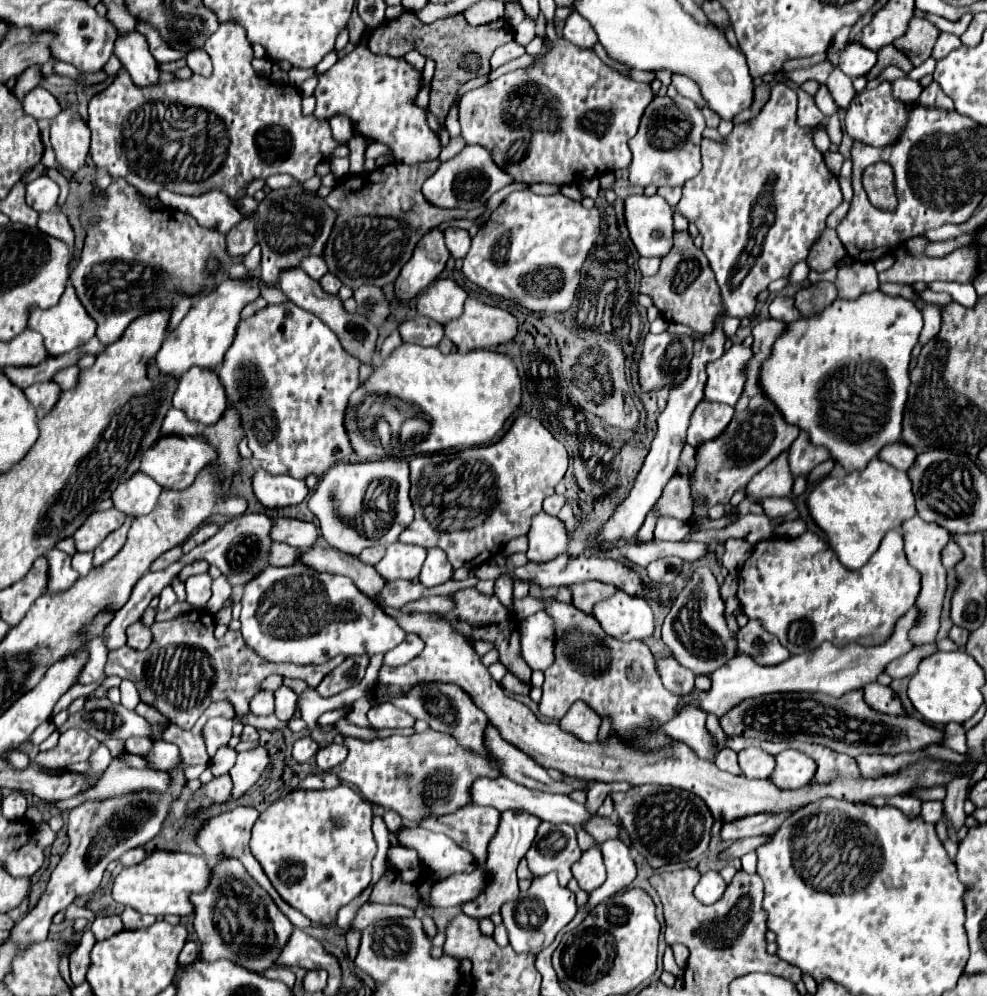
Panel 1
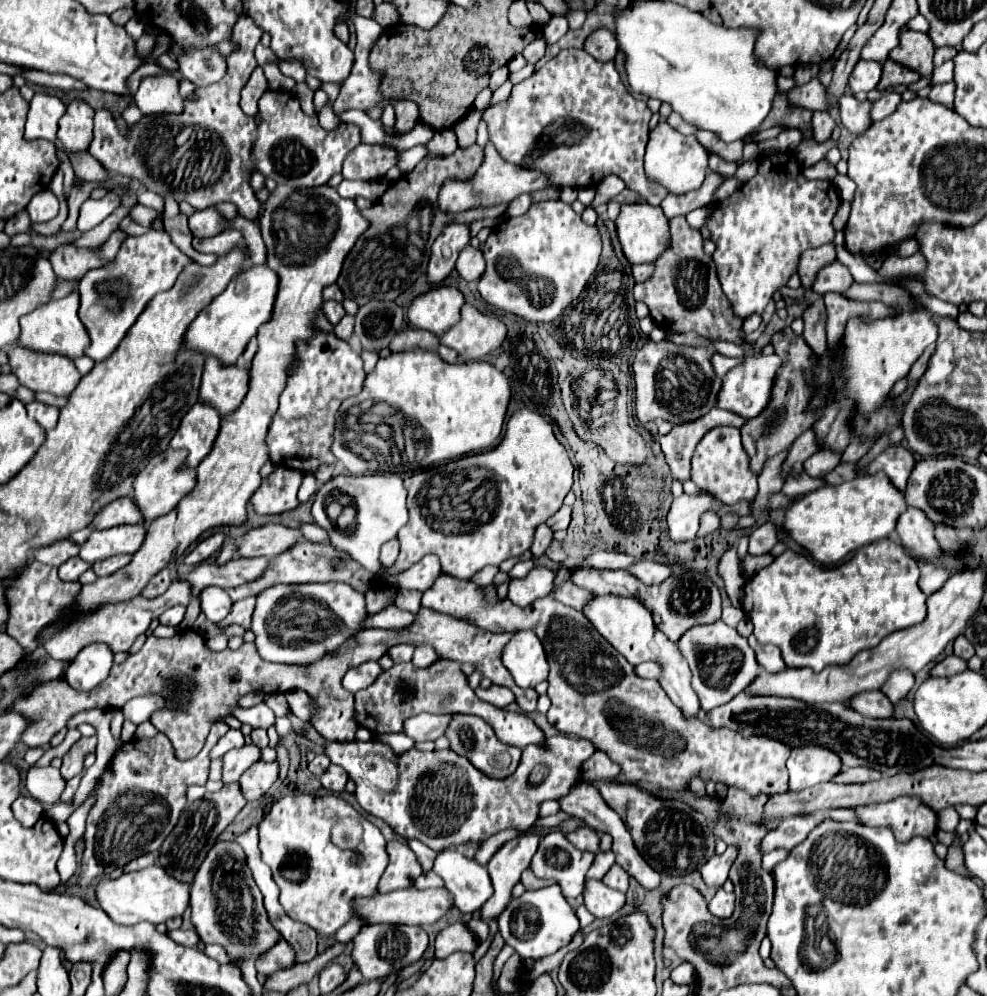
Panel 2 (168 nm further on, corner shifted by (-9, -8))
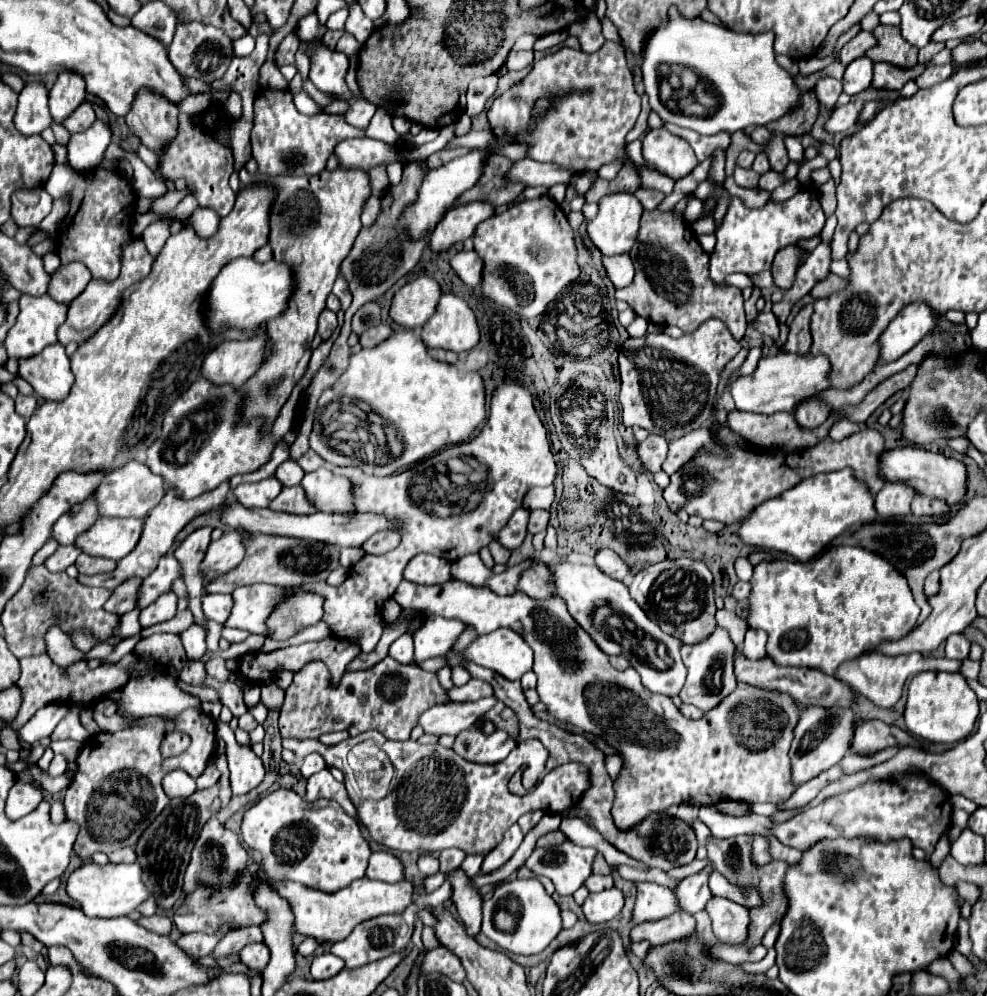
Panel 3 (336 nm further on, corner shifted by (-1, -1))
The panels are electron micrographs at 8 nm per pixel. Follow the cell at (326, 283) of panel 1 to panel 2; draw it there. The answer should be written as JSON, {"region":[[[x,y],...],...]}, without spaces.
{"region":[[[329,299],[329,301],[323,301],[323,311],[325,311],[327,319],[329,319],[333,325],[337,325],[337,323],[339,323],[339,319],[345,315],[345,309],[343,309],[343,305],[341,305],[339,301],[333,301],[333,299]]]}

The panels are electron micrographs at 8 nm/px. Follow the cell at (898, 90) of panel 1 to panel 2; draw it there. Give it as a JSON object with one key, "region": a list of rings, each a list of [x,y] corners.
{"region":[[[897,91],[885,93],[885,95],[883,95],[881,99],[877,99],[875,105],[873,105],[873,121],[881,121],[881,119],[885,119],[887,115],[891,115],[893,111],[897,111],[897,107],[899,107],[901,101],[903,101],[903,99],[901,99],[901,93],[897,93]]]}

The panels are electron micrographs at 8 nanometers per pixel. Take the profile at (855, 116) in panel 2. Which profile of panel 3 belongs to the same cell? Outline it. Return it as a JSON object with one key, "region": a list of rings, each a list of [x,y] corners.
{"region":[[[829,76],[819,78],[815,82],[815,86],[813,86],[813,92],[821,100],[821,104],[835,104],[837,102],[837,96],[841,94],[841,90],[843,90],[841,82],[835,80],[835,78],[829,78]]]}

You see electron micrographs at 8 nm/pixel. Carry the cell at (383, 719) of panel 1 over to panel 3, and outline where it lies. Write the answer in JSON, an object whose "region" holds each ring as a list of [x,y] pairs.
{"region":[[[481,698],[475,702],[459,702],[459,704],[435,704],[433,708],[429,708],[427,712],[421,714],[419,718],[419,726],[423,726],[423,730],[427,734],[451,734],[457,736],[459,732],[471,728],[477,720],[481,720],[493,706],[495,706],[497,698]]]}

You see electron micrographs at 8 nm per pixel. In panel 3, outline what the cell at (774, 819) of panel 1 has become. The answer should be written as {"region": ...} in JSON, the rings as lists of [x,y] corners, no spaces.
{"region":[[[707,866],[705,870],[701,870],[693,876],[687,876],[685,880],[679,882],[677,898],[679,898],[679,904],[681,904],[683,912],[697,914],[697,912],[705,910],[707,900],[713,896],[709,886],[707,886],[707,878],[709,878],[711,870],[713,870],[713,866]]]}

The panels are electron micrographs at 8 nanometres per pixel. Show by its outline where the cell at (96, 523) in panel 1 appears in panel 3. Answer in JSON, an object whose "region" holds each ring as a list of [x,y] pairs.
{"region":[[[99,518],[89,530],[77,536],[75,546],[89,556],[121,560],[135,548],[141,530],[143,530],[141,518],[129,518],[129,520]]]}

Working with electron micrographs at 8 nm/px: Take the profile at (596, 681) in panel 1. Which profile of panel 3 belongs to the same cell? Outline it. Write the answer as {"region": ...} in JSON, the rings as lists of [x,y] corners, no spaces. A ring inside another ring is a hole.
{"region":[[[403,580],[393,598],[401,608],[415,608],[425,616],[433,614],[471,624],[477,634],[489,634],[507,626],[525,638],[535,652],[533,672],[537,674],[537,694],[547,706],[547,712],[585,732],[603,736],[623,754],[623,770],[615,782],[615,804],[611,810],[613,822],[621,832],[633,830],[647,816],[673,804],[715,806],[721,800],[781,804],[797,790],[797,784],[791,780],[789,748],[801,708],[785,692],[739,684],[733,694],[723,698],[703,718],[689,720],[681,716],[669,696],[645,690],[635,668],[623,672],[615,670],[609,664],[609,656],[603,654],[589,634],[565,612],[561,600],[533,600],[521,596],[521,592],[493,596],[493,592],[485,592],[485,588],[455,580],[437,586],[421,586]],[[725,728],[731,750],[727,750],[727,738],[723,738]],[[779,740],[781,760],[777,766],[767,764],[765,770],[719,770],[735,764],[733,754],[743,756],[745,752],[767,750],[767,758],[771,758],[773,750],[769,748]]]}

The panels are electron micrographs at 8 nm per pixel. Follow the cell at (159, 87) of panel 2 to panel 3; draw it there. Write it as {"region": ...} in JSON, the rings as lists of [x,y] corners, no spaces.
{"region":[[[145,90],[139,92],[137,104],[133,104],[129,116],[125,116],[125,122],[141,144],[161,156],[161,152],[165,152],[177,136],[179,108],[163,96]]]}

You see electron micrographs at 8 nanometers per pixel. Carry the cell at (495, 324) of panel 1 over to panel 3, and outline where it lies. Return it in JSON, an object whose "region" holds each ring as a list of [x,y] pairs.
{"region":[[[443,294],[435,314],[423,324],[423,342],[427,348],[445,348],[467,352],[479,342],[479,326],[467,302],[455,294]]]}

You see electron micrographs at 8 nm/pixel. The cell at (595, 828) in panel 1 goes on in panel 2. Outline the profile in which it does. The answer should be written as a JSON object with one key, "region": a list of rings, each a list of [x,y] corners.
{"region":[[[581,827],[579,831],[567,833],[569,839],[573,839],[573,845],[579,847],[581,851],[591,851],[591,853],[599,853],[601,851],[601,837],[595,829],[591,827]]]}

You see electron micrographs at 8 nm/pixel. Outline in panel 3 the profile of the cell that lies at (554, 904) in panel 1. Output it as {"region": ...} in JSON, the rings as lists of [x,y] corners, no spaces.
{"region":[[[509,880],[501,882],[489,900],[483,900],[483,928],[481,932],[491,938],[499,948],[513,954],[539,954],[561,930],[559,906],[545,892],[537,880]]]}

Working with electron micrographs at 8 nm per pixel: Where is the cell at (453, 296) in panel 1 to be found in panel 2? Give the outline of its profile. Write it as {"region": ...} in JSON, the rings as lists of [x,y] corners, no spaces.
{"region":[[[437,285],[411,303],[407,319],[417,329],[427,329],[435,335],[443,335],[461,319],[463,303],[463,293],[457,287]]]}

